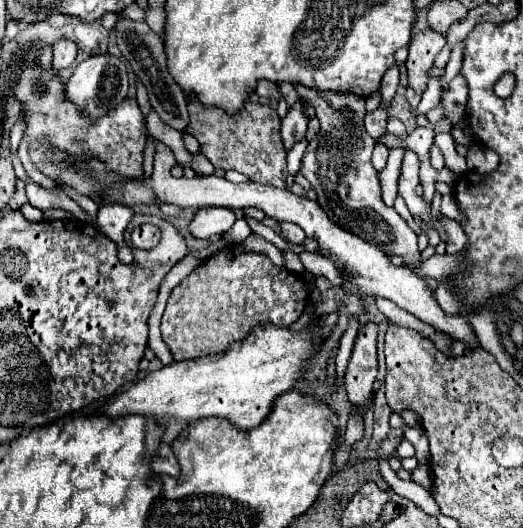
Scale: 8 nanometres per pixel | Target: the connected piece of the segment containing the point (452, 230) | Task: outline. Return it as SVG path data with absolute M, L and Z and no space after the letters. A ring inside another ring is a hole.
M441 217L441 223L445 225L447 233L449 233L449 241L447 241L447 253L459 253L467 247L467 237L465 237L465 231L461 229L461 225L453 219L447 219L447 217Z

